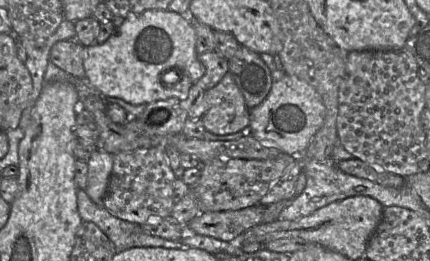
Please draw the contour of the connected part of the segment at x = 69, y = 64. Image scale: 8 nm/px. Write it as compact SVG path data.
M76 39L59 41L52 46L49 60L72 76L84 78L85 48Z

